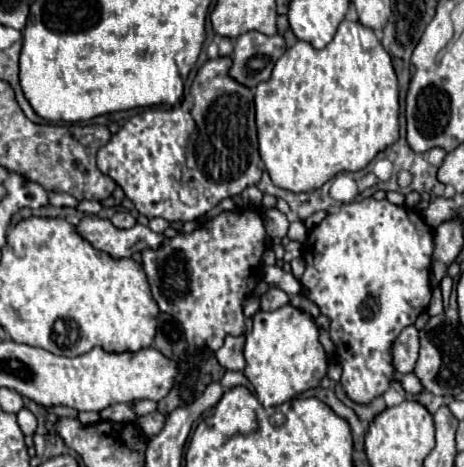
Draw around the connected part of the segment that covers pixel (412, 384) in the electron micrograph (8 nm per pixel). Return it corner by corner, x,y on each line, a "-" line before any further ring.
413,373
403,375
401,385
403,385
403,389
405,389
407,393
411,393
411,395
419,395
419,393
423,393
423,391
425,391
425,389
423,389
423,385
421,385
421,381
419,381
419,379
417,379
417,375
413,375

